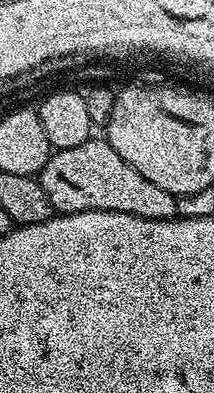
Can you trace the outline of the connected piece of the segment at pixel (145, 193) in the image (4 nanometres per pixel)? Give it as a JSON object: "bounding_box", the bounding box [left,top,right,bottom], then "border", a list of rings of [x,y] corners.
{"bounding_box":[40,137,178,219],"border":[[[91,137],[80,145],[57,149],[44,165],[40,182],[55,212],[71,215],[81,211],[119,211],[149,219],[172,219],[178,215],[178,199],[172,193],[140,177],[105,138]]]}

